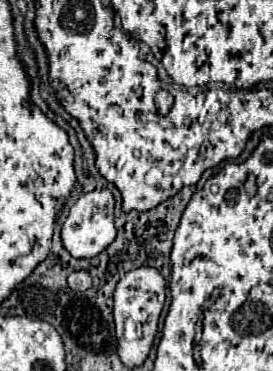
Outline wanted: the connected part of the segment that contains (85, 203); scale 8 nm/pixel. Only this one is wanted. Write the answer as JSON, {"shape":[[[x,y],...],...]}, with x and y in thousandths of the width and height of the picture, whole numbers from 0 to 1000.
{"shape":[[[344,512],[278,539],[227,609],[227,658],[271,695],[344,695],[425,642],[418,528],[403,512]]]}

